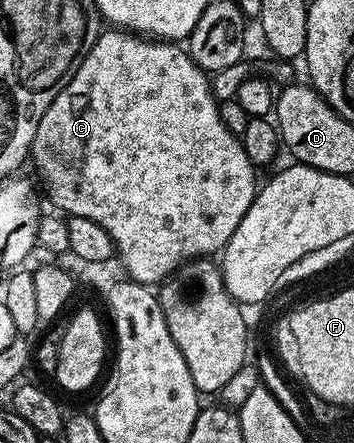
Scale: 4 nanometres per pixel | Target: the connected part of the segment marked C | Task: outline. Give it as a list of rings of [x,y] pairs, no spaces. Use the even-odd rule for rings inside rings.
[[[125,30],[106,31],[99,35],[92,50],[88,50],[72,82],[68,82],[68,86],[60,90],[52,106],[48,106],[44,118],[40,118],[40,126],[36,126],[36,138],[30,144],[30,156],[32,164],[34,160],[43,182],[46,183],[46,192],[50,195],[51,202],[56,207],[63,208],[58,210],[67,217],[79,216],[96,222],[96,226],[103,228],[112,238],[117,259],[122,259],[122,264],[126,267],[125,275],[135,280],[137,284],[158,286],[171,272],[177,272],[185,261],[210,258],[221,253],[232,238],[232,234],[236,234],[240,218],[248,214],[248,206],[252,206],[254,201],[256,165],[248,158],[248,154],[244,154],[241,139],[234,136],[232,130],[228,130],[228,126],[224,126],[218,109],[219,101],[214,99],[210,89],[210,76],[203,72],[200,66],[196,66],[196,62],[185,47],[174,42],[143,38]]]

